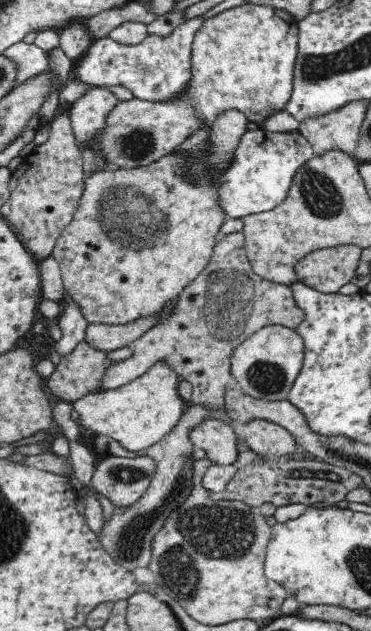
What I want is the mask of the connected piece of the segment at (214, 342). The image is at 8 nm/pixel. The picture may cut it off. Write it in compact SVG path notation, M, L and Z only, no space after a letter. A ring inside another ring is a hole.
M242 230L221 236L213 247L206 269L178 295L172 307L164 309L160 319L150 329L133 340L130 346L131 356L111 363L103 371L98 390L107 391L125 386L125 383L139 378L157 360L167 359L175 367L180 378L193 385L193 398L189 403L206 406L213 419L225 425L233 425L235 420L225 406L225 394L228 387L233 384L230 358L235 347L265 326L275 325L294 329L304 317L302 310L295 304L290 286L266 281L265 278L255 274L246 252Z

